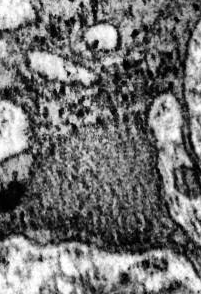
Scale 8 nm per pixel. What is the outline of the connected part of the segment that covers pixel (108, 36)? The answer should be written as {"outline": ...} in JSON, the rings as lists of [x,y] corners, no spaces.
{"outline":[[[97,22],[87,30],[87,44],[91,50],[109,52],[119,46],[117,28],[111,22]]]}

